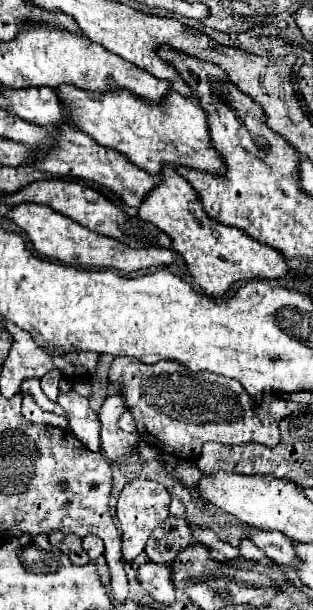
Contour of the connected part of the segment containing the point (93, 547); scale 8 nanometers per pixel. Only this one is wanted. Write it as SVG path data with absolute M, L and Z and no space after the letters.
M87 535L87 537L83 539L83 549L85 549L87 555L91 557L91 561L95 561L97 557L103 555L103 541L101 541L99 537L95 537L95 535Z

